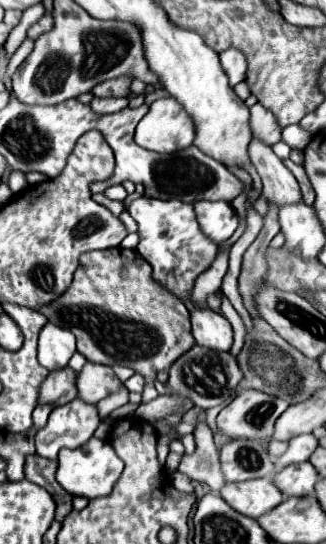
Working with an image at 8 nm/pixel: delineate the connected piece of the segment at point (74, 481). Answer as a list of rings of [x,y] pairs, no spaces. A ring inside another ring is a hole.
[[[91,437],[79,449],[63,449],[63,453],[59,453],[57,481],[71,495],[95,499],[95,497],[105,497],[107,493],[111,493],[113,485],[121,477],[121,471],[123,471],[123,461],[117,457],[117,453],[111,449],[111,445],[107,441]]]

